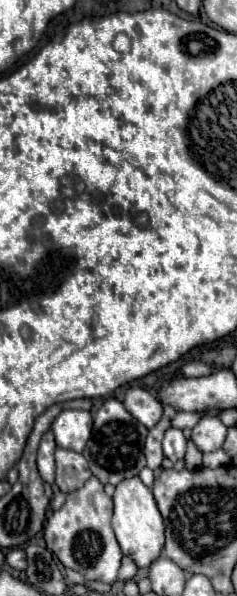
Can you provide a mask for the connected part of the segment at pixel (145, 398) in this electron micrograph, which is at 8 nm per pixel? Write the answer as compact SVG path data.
M130 388L126 392L126 400L124 400L124 406L126 410L136 418L140 420L146 428L154 428L160 418L162 418L162 402L156 400L148 390L144 388Z

